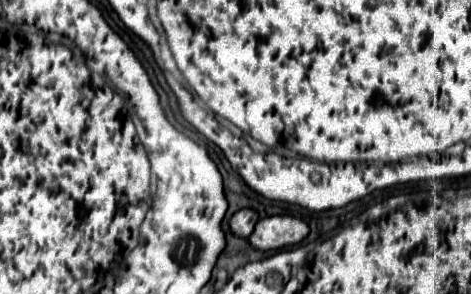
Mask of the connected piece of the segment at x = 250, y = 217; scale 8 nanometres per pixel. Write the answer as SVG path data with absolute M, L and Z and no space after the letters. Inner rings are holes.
M240 209L236 211L230 221L228 227L236 237L248 237L254 231L254 225L258 223L258 213L252 209Z

